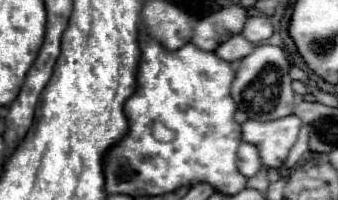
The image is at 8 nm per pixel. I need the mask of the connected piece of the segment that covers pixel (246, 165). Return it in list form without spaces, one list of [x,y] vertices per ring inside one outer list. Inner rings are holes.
[[[242,142],[240,148],[238,148],[238,170],[240,170],[246,178],[250,178],[250,176],[254,176],[260,168],[262,168],[262,162],[260,162],[258,150],[256,150],[252,144]]]

